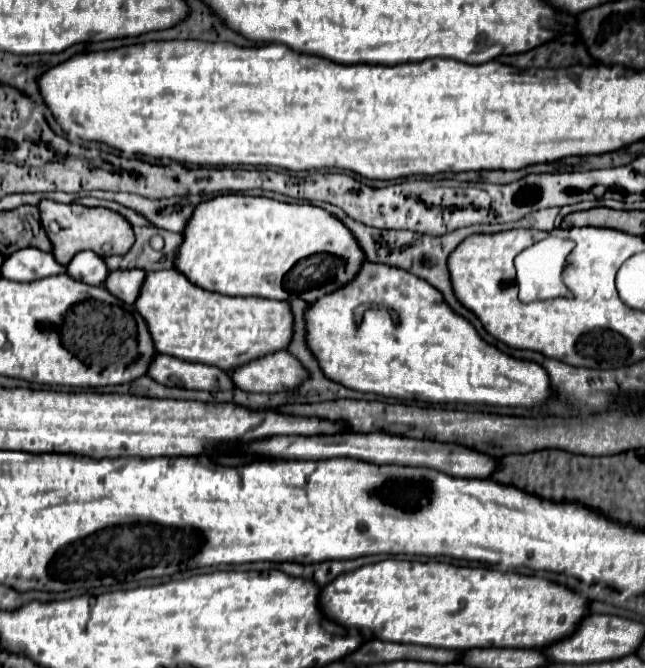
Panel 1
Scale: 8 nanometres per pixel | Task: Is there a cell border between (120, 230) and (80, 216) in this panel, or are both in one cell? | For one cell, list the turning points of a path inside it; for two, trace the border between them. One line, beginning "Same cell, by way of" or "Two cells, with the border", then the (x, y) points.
Same cell, by way of (96, 235)

